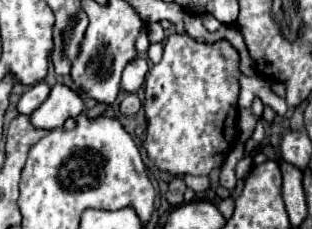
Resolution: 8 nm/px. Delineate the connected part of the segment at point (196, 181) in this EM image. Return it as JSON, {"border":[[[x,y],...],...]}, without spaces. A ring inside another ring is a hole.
{"border":[[[187,175],[185,183],[193,191],[207,191],[209,189],[209,177],[207,175]]]}

